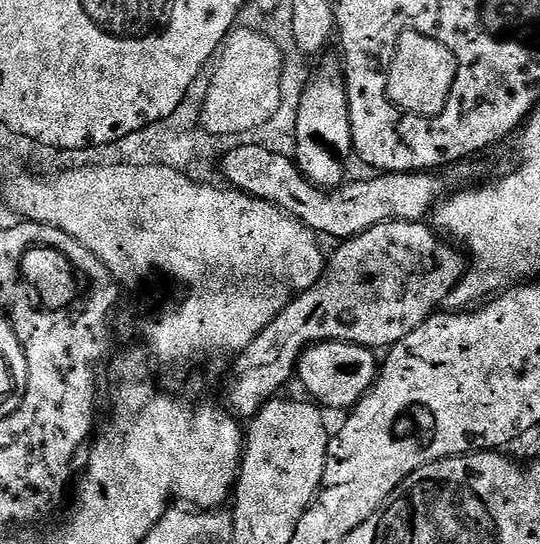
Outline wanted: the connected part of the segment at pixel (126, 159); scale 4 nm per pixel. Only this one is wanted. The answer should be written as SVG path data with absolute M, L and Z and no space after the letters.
M219 45L208 58L206 65L199 71L198 77L191 83L183 101L170 117L145 126L127 137L108 145L91 146L81 150L63 150L59 153L61 167L67 171L79 168L102 167L103 165L167 165L177 170L190 170L199 163L214 161L226 150L226 142L220 136L207 134L200 126L200 113L205 104L211 78L223 61L223 47Z

